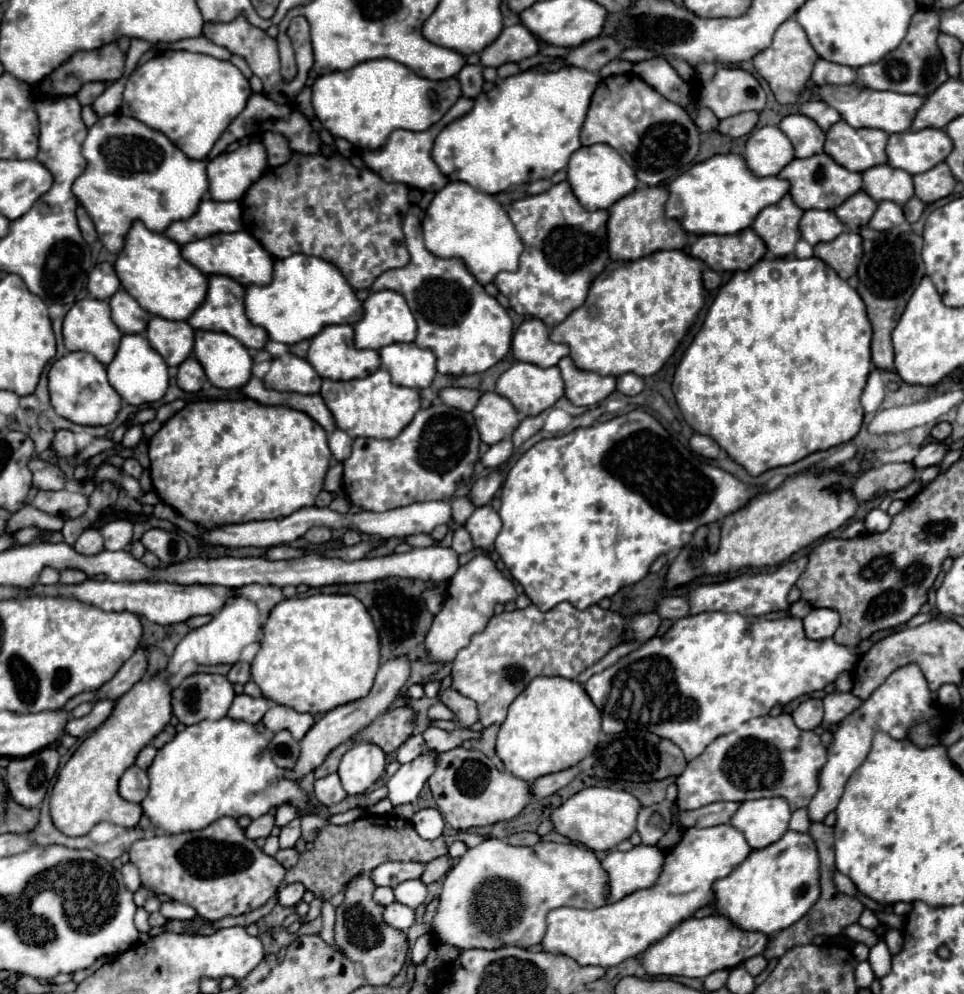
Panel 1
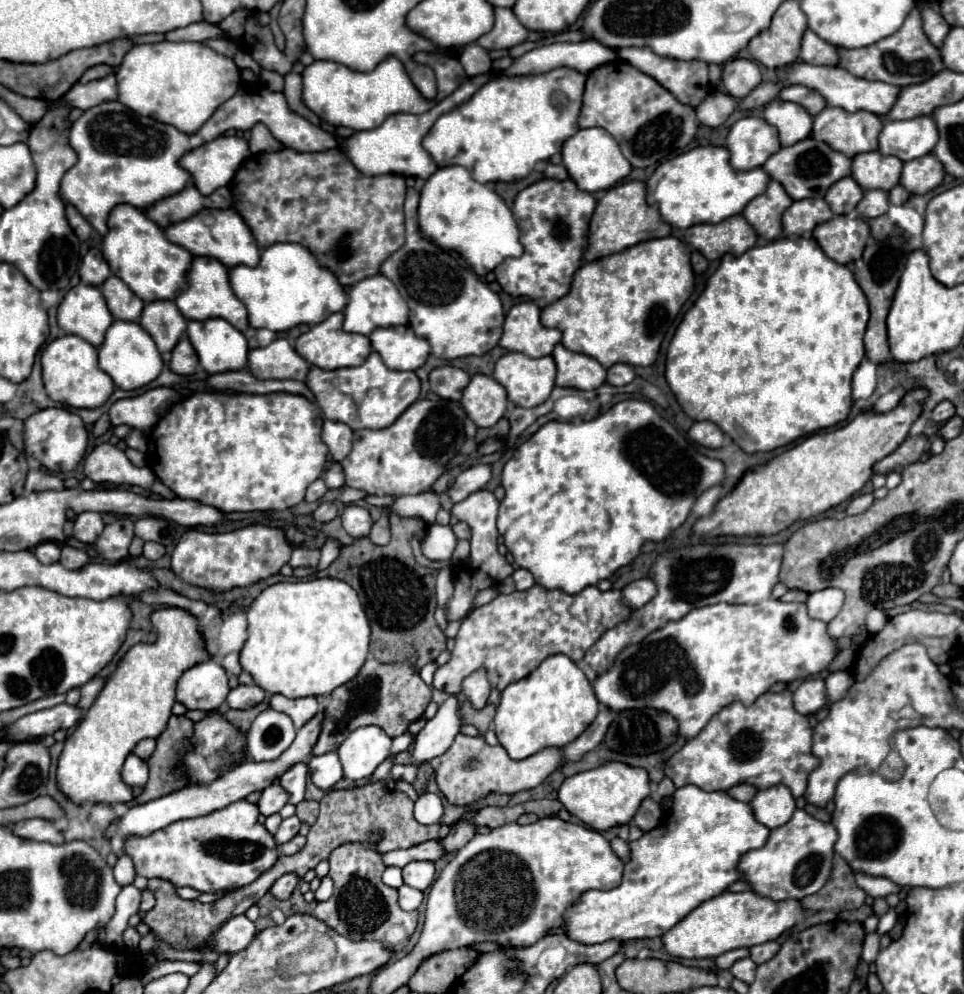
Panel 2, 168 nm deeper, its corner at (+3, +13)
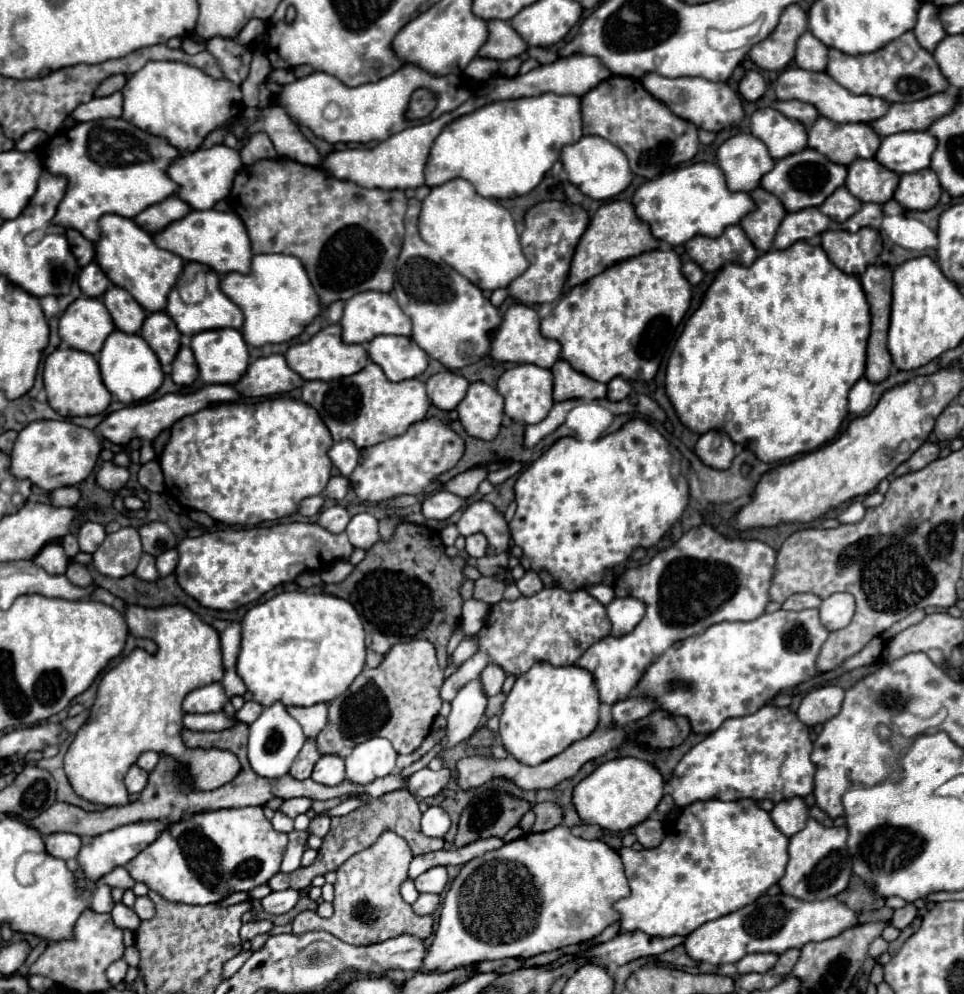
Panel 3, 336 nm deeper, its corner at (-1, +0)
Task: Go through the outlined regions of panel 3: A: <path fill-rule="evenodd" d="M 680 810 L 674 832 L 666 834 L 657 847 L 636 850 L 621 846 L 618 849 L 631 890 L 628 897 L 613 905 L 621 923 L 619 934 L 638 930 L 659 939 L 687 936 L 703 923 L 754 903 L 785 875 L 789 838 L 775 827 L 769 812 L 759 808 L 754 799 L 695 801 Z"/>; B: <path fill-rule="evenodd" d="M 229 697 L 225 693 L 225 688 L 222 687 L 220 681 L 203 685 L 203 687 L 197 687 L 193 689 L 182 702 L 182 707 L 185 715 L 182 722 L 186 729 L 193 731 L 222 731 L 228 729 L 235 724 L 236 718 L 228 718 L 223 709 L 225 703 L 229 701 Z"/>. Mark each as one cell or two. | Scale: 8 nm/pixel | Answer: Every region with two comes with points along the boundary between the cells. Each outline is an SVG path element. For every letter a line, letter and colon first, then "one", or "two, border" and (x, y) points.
A: one
B: two, border (222, 710), (203, 713), (185, 714)

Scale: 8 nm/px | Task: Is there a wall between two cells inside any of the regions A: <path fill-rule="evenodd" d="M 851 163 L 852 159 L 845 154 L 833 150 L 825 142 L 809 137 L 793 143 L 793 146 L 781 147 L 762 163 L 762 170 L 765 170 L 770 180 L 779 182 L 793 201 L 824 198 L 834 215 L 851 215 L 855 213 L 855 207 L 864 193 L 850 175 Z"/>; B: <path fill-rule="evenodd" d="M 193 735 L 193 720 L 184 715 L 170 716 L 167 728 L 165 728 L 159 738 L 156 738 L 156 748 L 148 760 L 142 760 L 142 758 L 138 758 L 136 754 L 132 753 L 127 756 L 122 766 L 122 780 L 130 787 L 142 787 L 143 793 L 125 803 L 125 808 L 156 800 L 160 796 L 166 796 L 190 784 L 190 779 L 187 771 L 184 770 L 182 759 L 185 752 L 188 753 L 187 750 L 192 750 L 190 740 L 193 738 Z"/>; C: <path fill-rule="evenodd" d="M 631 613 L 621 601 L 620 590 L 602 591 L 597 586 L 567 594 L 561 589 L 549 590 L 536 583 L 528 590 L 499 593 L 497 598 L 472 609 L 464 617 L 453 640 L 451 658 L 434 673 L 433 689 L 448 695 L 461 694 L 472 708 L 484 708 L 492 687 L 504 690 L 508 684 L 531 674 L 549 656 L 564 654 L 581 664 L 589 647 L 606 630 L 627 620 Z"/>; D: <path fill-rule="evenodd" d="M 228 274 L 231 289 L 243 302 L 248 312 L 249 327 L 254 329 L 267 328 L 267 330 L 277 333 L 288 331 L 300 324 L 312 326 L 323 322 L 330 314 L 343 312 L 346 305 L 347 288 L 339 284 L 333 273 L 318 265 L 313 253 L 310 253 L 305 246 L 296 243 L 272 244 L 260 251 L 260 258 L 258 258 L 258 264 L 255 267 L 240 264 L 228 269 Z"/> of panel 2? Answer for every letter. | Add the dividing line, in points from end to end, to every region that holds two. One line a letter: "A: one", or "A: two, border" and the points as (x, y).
A: two, border (850, 175), (835, 181), (825, 191), (824, 197)
B: two, border (146, 760), (148, 777), (141, 786)
C: two, border (492, 686), (483, 668), (474, 669), (462, 681), (459, 689), (460, 693)
D: one

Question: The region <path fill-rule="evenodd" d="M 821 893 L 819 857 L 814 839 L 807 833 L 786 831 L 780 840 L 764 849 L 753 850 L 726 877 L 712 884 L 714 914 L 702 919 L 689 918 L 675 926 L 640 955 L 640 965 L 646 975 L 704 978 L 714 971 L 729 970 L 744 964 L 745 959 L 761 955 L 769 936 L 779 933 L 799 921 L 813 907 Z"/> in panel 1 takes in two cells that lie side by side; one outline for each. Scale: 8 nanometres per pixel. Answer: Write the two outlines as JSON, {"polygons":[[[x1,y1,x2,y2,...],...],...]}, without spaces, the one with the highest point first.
{"polygons":[[[789,830,768,847,751,851,726,877,716,880,712,884,711,904,714,907,713,916,725,917,742,931,771,936,802,919,819,899,820,893,819,857,814,839,807,833]],[[722,916,689,918,641,953,640,965,649,976,704,978,714,971,739,967,745,959,761,955,768,939,769,936,764,934,742,931]]]}

